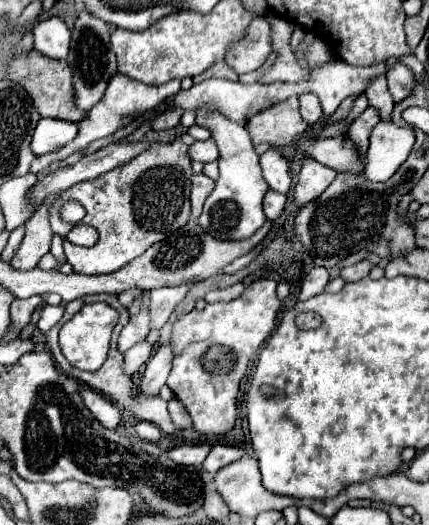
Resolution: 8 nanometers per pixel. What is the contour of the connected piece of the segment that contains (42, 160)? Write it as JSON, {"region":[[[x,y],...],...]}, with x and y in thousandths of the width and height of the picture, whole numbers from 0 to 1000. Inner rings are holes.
{"region":[[[270,141],[270,145],[252,156],[252,171],[247,171],[238,194],[228,194],[228,198],[205,213],[205,221],[182,236],[182,259],[177,259],[168,270],[159,270],[154,278],[145,278],[140,286],[117,290],[117,293],[98,293],[98,297],[79,301],[70,324],[84,331],[84,328],[93,328],[98,320],[107,320],[112,312],[135,309],[135,305],[149,305],[149,301],[163,297],[168,290],[200,282],[214,267],[261,259],[270,248],[280,248],[280,244],[308,236],[308,232],[322,229],[331,217],[359,210],[387,183],[415,179],[415,171],[420,171],[420,152],[396,152],[396,156],[387,156],[387,160],[359,164],[359,160],[336,160],[336,156],[308,152],[308,149],[289,145],[289,141]]]}

